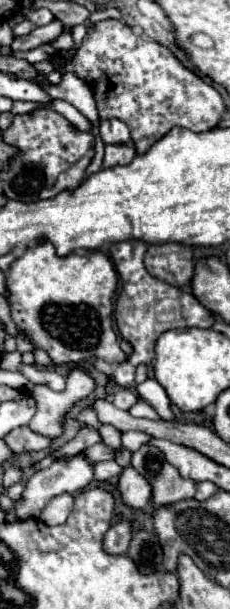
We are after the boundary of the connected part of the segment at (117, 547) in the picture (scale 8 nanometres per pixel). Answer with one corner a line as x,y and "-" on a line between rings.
117,523
103,537
103,551
109,555
125,555
131,541
131,525

